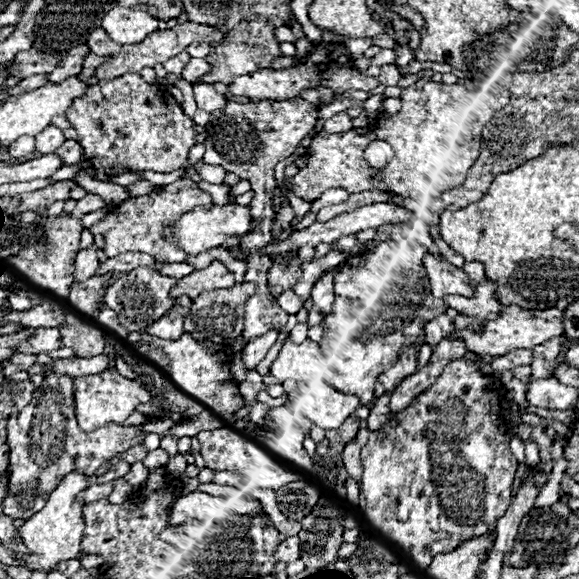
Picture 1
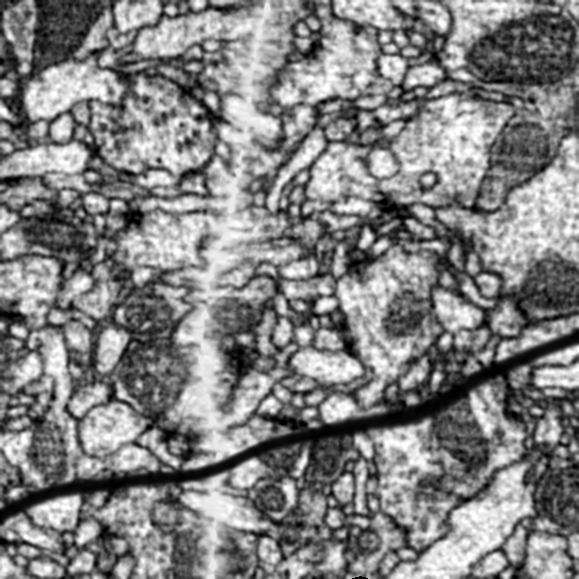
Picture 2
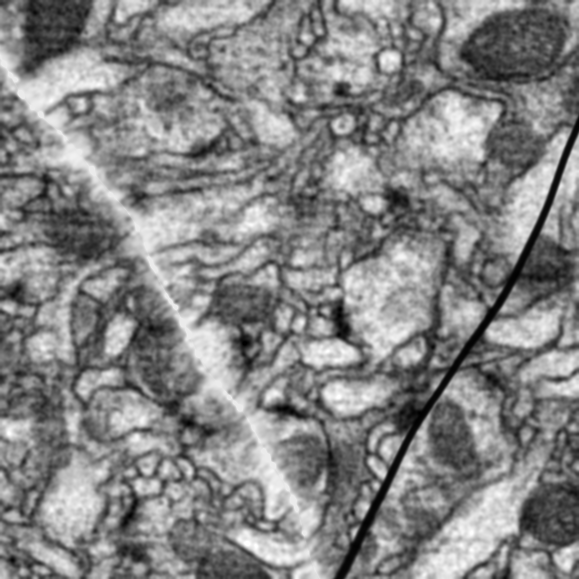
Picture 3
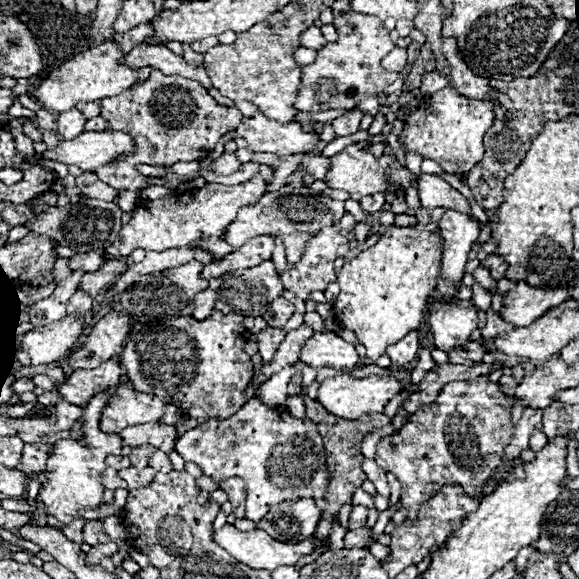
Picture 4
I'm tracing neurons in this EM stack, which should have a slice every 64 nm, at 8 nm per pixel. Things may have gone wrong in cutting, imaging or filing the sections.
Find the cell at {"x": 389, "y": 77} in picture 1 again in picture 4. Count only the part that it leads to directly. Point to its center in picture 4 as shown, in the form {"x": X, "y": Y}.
{"x": 397, "y": 60}

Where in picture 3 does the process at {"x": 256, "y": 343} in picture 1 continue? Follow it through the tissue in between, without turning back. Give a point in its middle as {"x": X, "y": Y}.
{"x": 281, "y": 319}

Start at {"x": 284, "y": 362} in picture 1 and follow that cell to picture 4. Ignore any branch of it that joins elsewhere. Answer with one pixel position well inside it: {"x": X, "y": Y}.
{"x": 324, "y": 350}

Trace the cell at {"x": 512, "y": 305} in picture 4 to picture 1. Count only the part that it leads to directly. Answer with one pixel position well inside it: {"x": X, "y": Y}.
{"x": 485, "y": 306}

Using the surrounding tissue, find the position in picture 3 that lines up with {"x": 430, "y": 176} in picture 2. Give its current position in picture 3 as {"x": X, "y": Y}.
{"x": 433, "y": 173}

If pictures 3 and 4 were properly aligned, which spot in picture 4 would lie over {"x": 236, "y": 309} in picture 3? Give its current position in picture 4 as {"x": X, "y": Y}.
{"x": 235, "y": 306}

